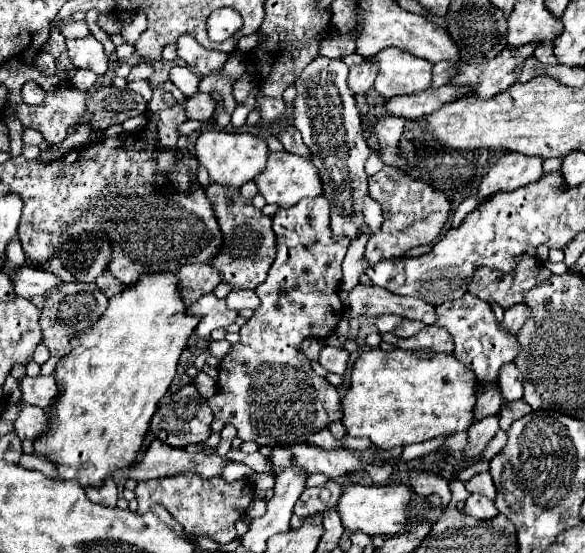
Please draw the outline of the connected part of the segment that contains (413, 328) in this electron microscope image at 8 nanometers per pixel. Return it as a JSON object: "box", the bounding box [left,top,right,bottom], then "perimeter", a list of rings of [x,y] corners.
{"box":[395,319,425,337],"perimeter":[[[405,319],[397,329],[395,329],[395,335],[397,337],[413,337],[417,335],[421,329],[425,329],[425,325],[421,321],[409,321]]]}

